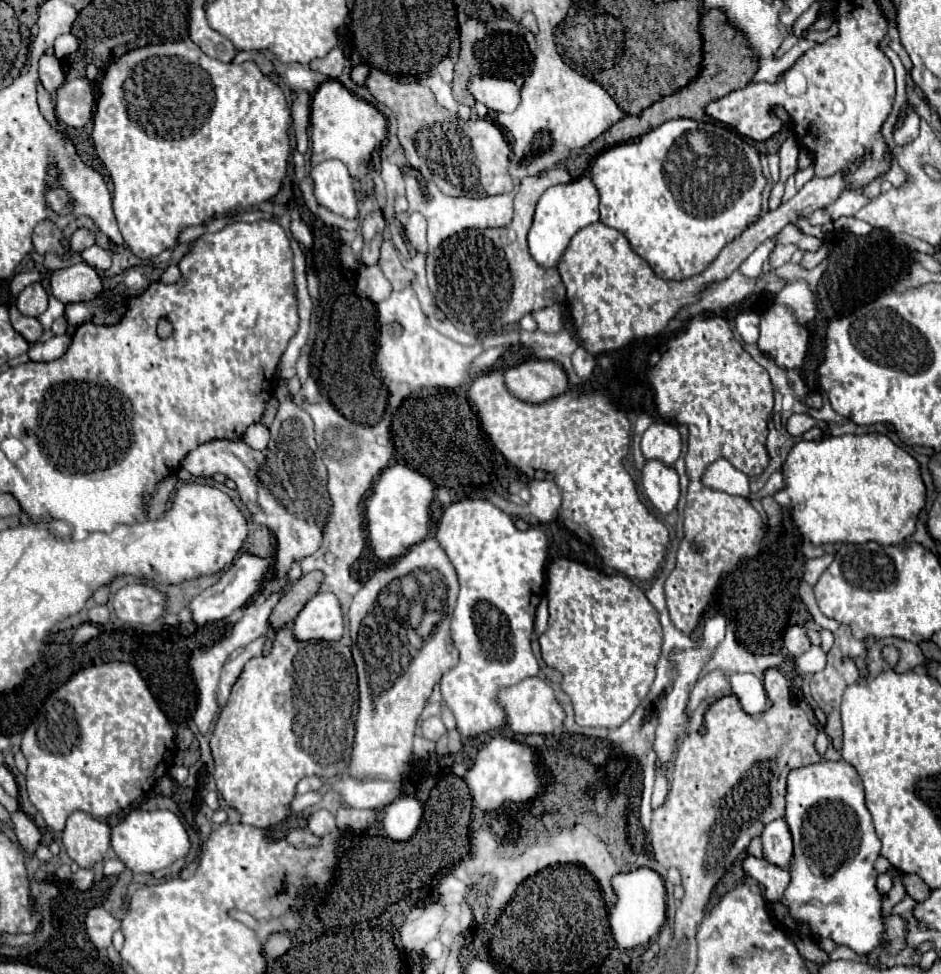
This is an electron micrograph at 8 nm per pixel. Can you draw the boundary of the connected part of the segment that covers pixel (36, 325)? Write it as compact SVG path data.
M14 303L10 305L10 321L12 321L12 327L14 327L18 333L22 333L22 337L24 337L26 341L38 341L38 339L40 339L40 335L42 335L42 325L40 325L40 321L18 313L18 309L16 309Z

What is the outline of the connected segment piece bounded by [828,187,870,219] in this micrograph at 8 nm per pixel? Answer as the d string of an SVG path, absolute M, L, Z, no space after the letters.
M856 187L850 191L844 191L840 195L840 199L836 199L830 207L828 213L832 215L832 219L844 217L844 215L854 215L860 207L864 207L870 199L864 195L864 187Z

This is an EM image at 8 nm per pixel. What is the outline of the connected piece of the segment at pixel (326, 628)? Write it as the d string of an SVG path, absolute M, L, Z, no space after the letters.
M334 593L314 595L294 619L294 637L300 641L338 641L344 633L344 617Z

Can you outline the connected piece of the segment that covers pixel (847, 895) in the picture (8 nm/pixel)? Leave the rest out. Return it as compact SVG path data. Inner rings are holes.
M840 759L840 761L820 761L816 765L806 765L806 767L790 771L790 775L788 775L788 793L786 793L786 823L788 823L792 839L794 839L794 859L792 859L792 867L790 867L792 881L786 889L786 893L784 893L784 901L788 905L790 915L794 919L806 921L814 933L820 933L820 937L830 937L838 945L852 947L856 953L870 953L882 939L886 939L886 949L890 953L896 953L896 951L904 949L904 919L894 917L894 915L890 915L888 919L882 917L882 895L876 889L876 871L874 871L874 861L880 855L880 839L874 833L872 817L870 817L870 813L864 805L864 787L862 787L862 781L860 781L856 769L850 763Z

